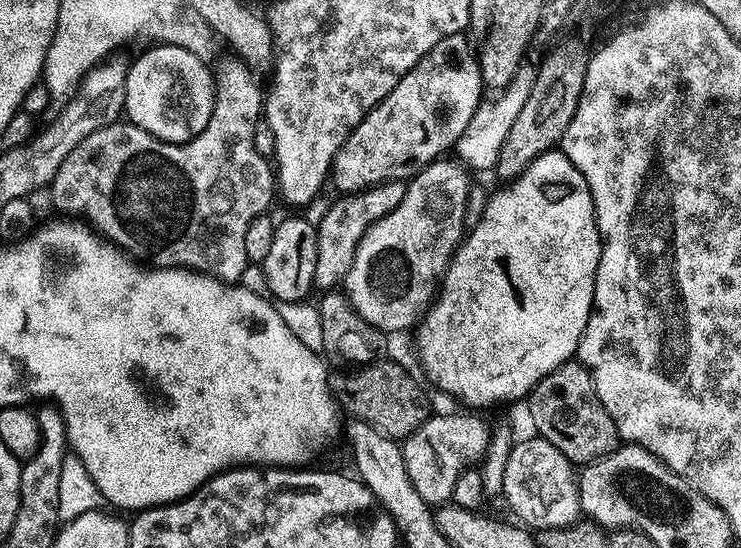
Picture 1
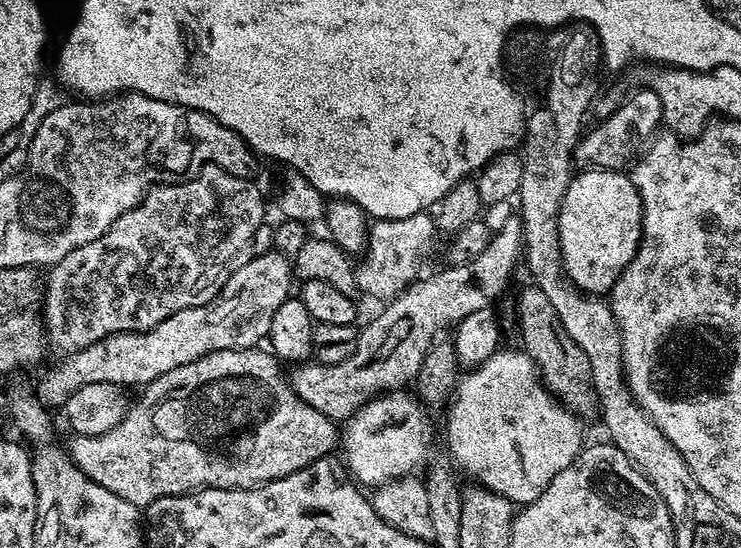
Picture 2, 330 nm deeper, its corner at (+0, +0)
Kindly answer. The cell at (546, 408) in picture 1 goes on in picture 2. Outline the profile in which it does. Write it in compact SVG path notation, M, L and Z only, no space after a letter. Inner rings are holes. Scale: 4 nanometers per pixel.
M535 286L522 289L516 300L516 320L520 323L523 351L536 363L540 379L552 393L552 399L577 418L585 418L591 412L593 415L597 411L598 401L592 381L590 358L586 358L586 354L582 354L582 346L578 346L578 342L566 334L566 326L562 326L558 310L550 306L550 298L546 298L546 294L542 294L542 290Z

